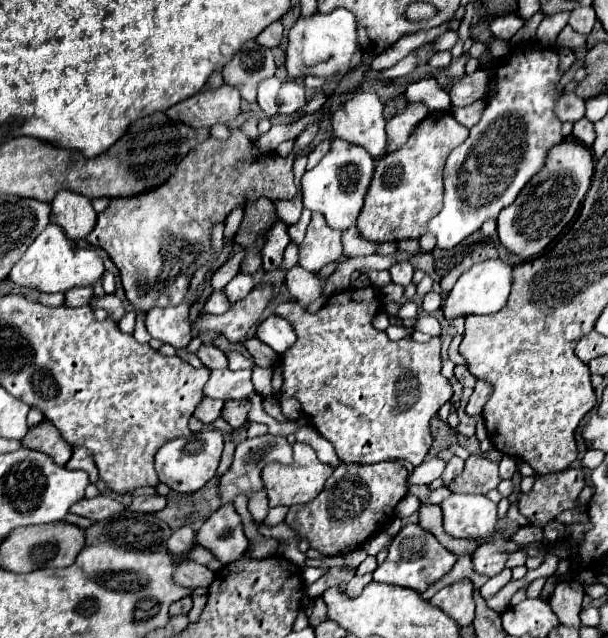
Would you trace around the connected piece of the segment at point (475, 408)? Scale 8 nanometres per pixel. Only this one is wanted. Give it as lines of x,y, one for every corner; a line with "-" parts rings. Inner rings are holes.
477,381
475,389
473,389
473,395
471,395
469,403
467,403
467,415
479,415
479,413
483,411
485,403
487,403
489,397
491,397
491,391
493,391
493,389
491,389
489,383

